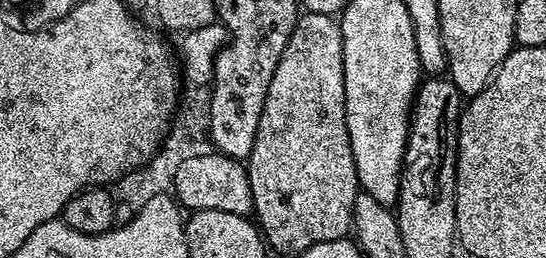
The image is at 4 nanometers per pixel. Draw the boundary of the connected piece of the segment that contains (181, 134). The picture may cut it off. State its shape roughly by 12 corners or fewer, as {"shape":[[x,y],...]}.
{"shape":[[225,25],[187,31],[182,93],[145,166],[114,184],[130,212],[171,193],[185,160],[206,156],[214,63]]}

